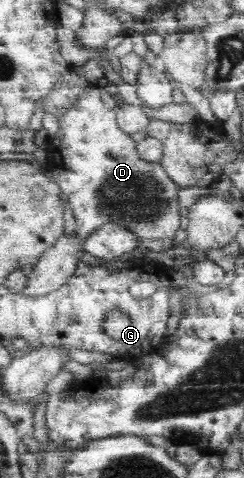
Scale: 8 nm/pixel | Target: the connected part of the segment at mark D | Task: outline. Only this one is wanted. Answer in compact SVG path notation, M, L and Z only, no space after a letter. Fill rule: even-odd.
M97 86L85 90L81 99L67 113L58 119L52 127L49 127L44 136L47 153L49 154L45 168L53 177L54 182L62 192L69 209L69 218L76 223L77 233L75 237L61 235L57 243L49 249L45 249L43 256L33 267L33 272L28 275L25 289L21 292L25 295L39 297L47 295L51 291L59 289L70 277L73 277L79 261L86 258L84 251L85 240L99 228L107 224L115 224L121 228L127 228L129 232L137 236L137 239L178 239L180 228L184 228L184 219L181 217L181 203L177 186L172 178L165 172L165 168L159 162L147 162L139 157L137 142L121 130L117 123L117 110L119 108L116 94L111 88Z

